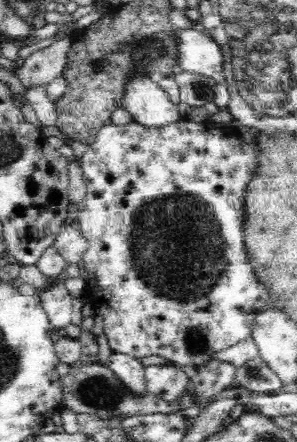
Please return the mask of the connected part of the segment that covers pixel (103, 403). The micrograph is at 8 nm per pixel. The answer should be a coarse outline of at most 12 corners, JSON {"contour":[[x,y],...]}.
{"contour":[[82,329],[79,361],[62,380],[63,406],[107,422],[194,406],[194,390],[167,402],[131,394]]}

